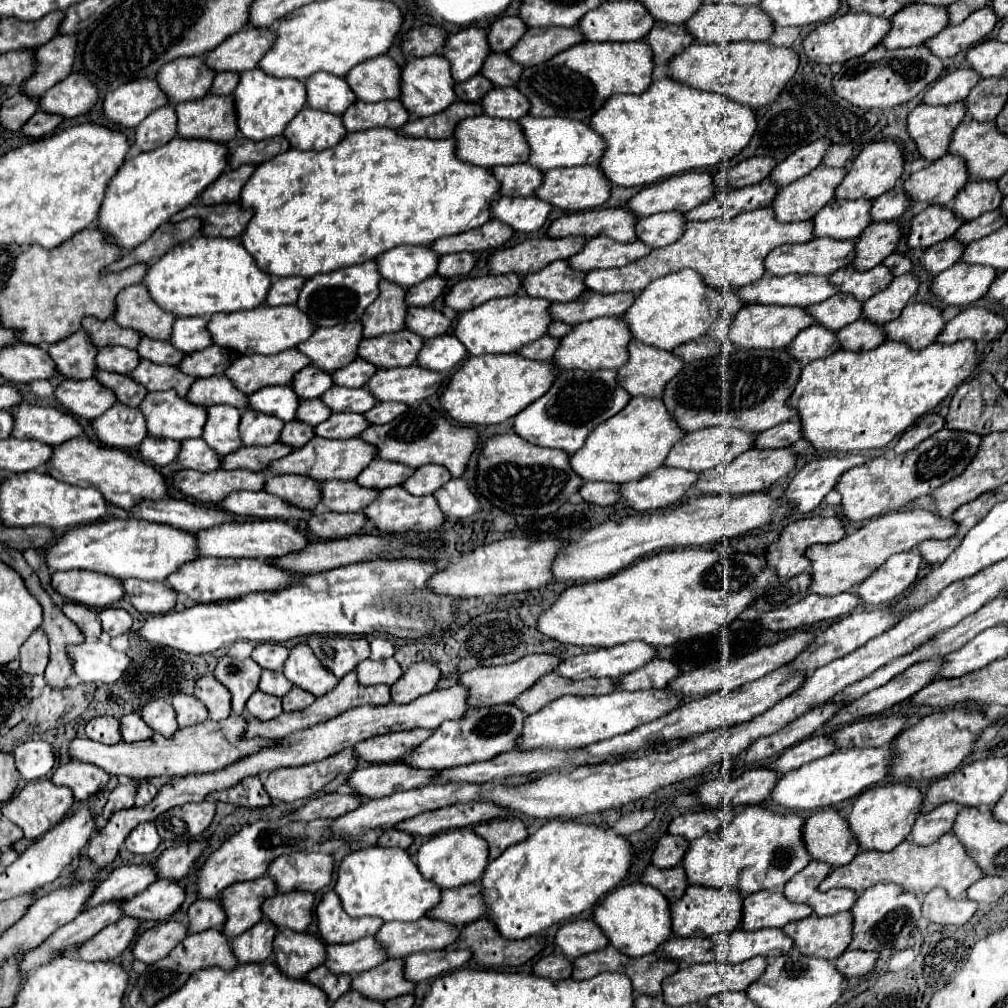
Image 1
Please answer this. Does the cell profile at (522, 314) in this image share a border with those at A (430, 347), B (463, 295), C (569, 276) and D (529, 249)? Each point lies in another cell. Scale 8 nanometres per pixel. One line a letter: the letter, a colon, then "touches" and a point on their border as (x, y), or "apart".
A: touches (460, 341)
B: touches (489, 300)
C: touches (536, 297)
D: apart

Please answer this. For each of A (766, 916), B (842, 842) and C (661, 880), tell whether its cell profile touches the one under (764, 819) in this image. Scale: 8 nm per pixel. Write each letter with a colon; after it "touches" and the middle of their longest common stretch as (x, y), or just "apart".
A: touches (763, 889)
B: touches (804, 841)
C: touches (685, 874)

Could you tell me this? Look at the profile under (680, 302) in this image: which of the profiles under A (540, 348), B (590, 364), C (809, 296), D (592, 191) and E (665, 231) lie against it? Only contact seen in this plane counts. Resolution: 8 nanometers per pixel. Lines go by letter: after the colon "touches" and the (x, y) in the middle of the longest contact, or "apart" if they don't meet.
A: apart
B: touches (628, 327)
C: touches (739, 298)
D: apart
E: apart

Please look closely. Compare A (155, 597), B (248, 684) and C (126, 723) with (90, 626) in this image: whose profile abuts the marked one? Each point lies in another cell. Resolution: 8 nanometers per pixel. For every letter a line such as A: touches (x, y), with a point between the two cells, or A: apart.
A: apart
B: apart
C: apart

